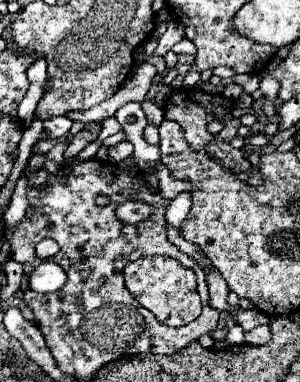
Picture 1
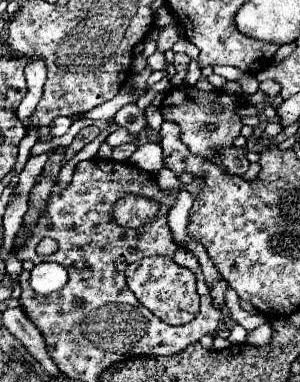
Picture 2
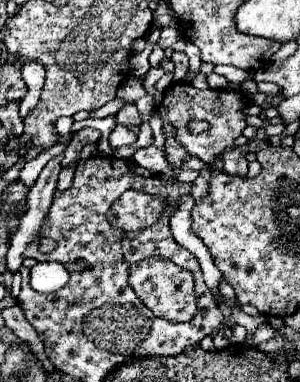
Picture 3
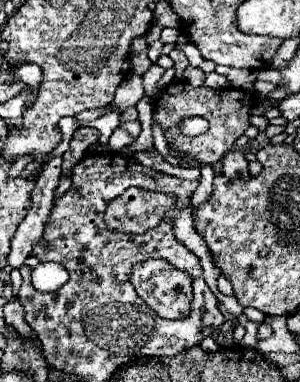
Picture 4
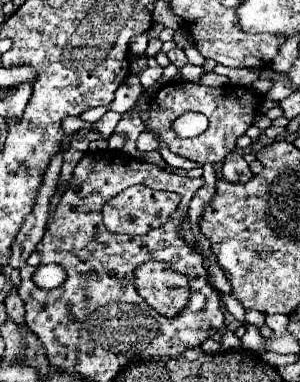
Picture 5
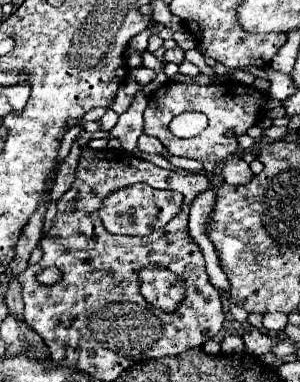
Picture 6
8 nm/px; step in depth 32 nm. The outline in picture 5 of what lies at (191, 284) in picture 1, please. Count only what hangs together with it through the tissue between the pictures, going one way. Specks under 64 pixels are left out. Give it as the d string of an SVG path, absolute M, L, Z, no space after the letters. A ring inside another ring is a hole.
M144 262L140 266L136 266L134 270L134 284L136 284L136 290L138 294L156 310L160 312L162 308L168 308L168 312L160 312L160 314L168 314L168 318L172 316L178 316L180 310L186 308L188 304L188 296L190 296L190 288L188 288L188 276L180 274L180 272L174 272L166 262Z

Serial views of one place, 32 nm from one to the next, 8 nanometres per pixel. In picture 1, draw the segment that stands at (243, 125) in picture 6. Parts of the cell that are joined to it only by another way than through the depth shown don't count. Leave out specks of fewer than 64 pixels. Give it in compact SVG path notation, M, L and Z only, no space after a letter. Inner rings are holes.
M182 88L182 90L172 92L172 96L168 98L168 102L166 102L166 106L164 106L164 116L166 116L168 120L176 120L176 122L182 126L188 144L190 144L194 150L198 150L198 152L204 152L204 146L206 146L210 140L214 140L214 138L216 138L216 140L228 140L228 142L230 142L230 140L236 136L236 132L238 132L238 128L240 128L240 120L238 120L238 118L232 118L230 112L232 112L232 100L230 100L230 98L218 96L218 94L208 94L208 92L196 90L196 88ZM214 118L224 122L224 130L222 130L220 134L216 134L216 136L212 136L212 134L206 132L206 124L212 122Z

